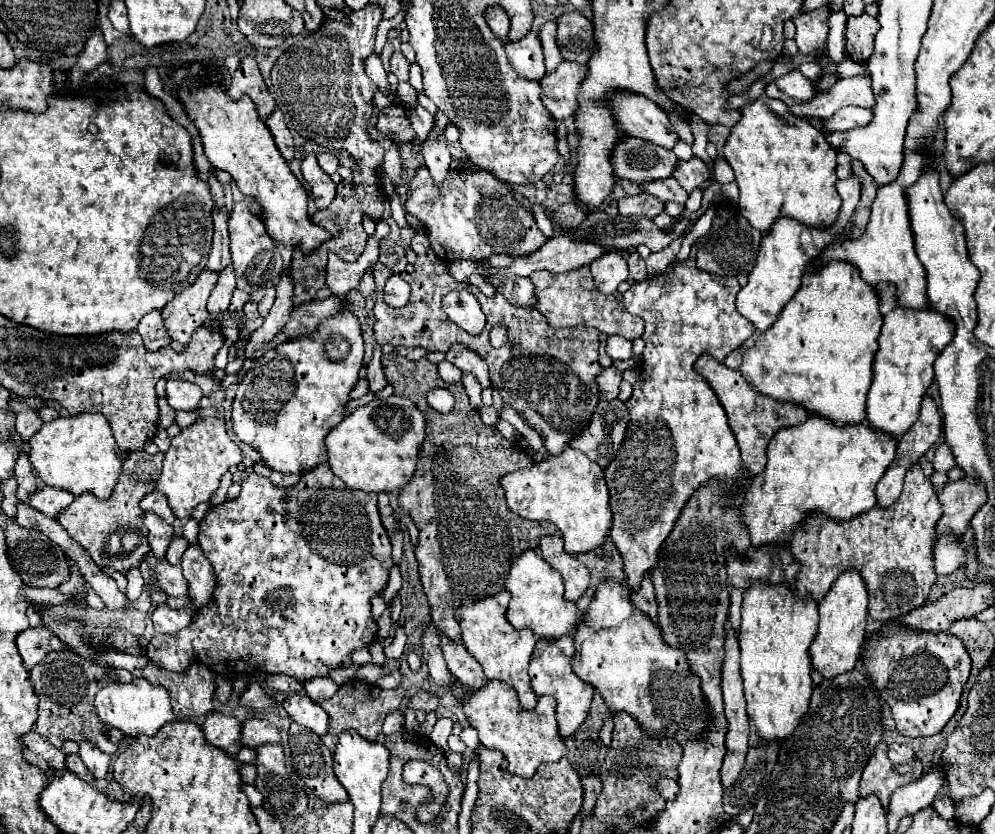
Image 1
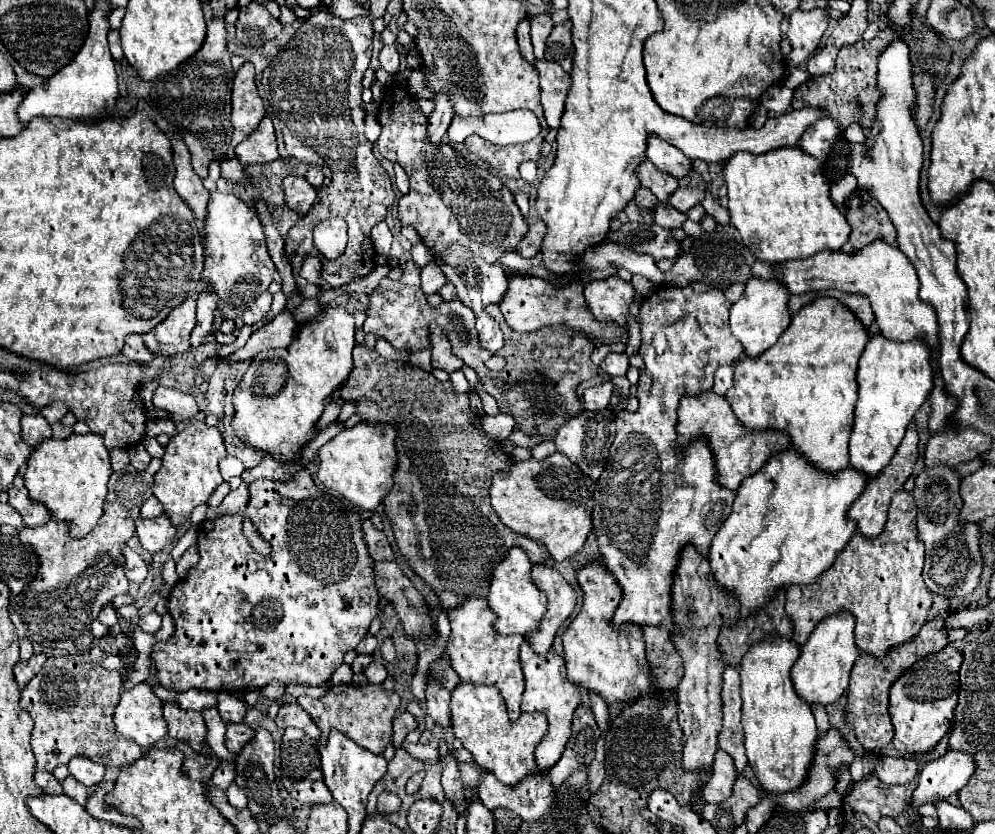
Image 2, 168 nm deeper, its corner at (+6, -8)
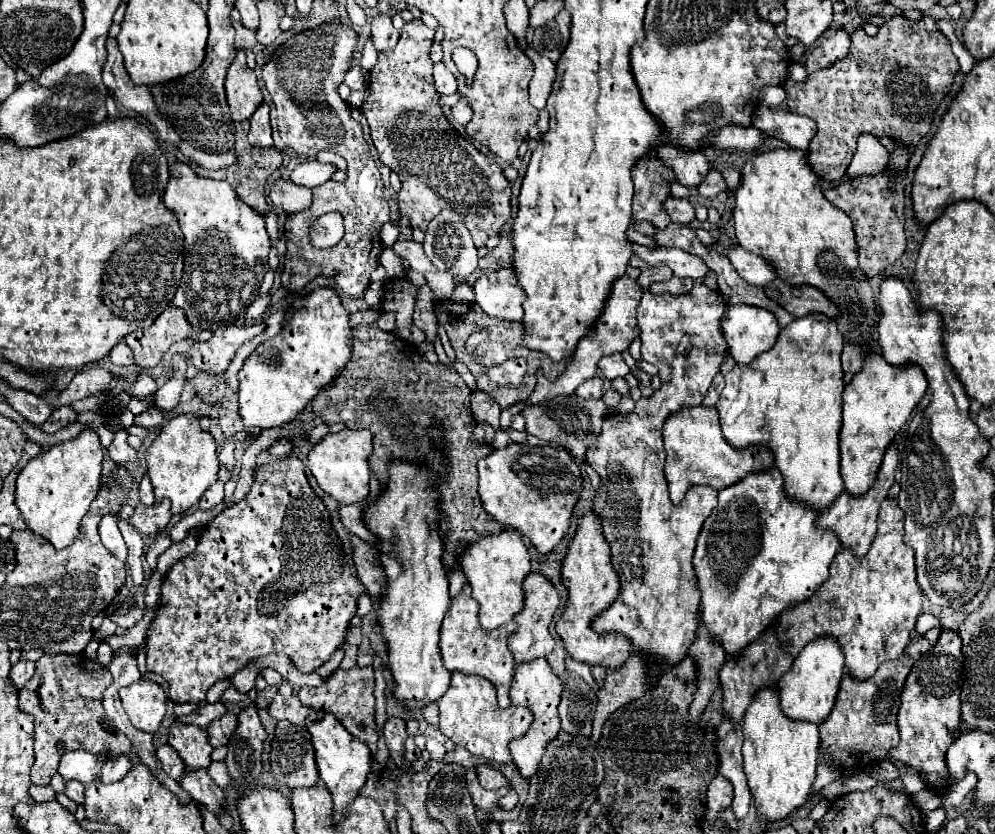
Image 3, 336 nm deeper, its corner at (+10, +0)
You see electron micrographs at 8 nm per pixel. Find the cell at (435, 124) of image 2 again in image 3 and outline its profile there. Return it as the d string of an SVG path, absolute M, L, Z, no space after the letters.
M440 62L434 66L434 86L436 86L436 92L440 96L448 96L448 94L454 94L456 92L456 78L454 74Z

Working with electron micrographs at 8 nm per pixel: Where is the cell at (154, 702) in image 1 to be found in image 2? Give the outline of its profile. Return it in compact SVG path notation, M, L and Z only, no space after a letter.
M138 684L120 694L120 702L114 712L114 724L116 724L116 732L120 736L134 740L142 750L148 750L152 744L156 744L168 732L168 724L162 716L162 700L152 692L150 684Z

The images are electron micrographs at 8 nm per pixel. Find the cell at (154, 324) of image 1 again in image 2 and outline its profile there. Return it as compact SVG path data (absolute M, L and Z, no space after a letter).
M130 334L126 338L126 344L122 348L122 356L126 356L132 362L148 362L148 360L158 358L158 356L150 356L146 346L142 344L142 336L140 334Z

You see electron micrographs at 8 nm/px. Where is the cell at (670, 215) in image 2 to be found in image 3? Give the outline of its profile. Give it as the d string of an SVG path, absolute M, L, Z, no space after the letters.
M670 196L664 202L664 208L666 208L666 214L670 216L670 220L676 222L676 224L690 224L694 220L694 208L688 200Z

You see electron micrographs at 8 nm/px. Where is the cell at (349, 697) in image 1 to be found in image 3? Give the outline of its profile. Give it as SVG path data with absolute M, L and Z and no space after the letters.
M354 666L352 670L336 670L318 688L308 688L308 686L300 688L298 698L304 706L312 706L320 714L334 714L354 738L368 744L370 752L376 754L378 726L376 726L376 708L374 708L374 694L372 692L374 692L372 666L368 666L368 668Z

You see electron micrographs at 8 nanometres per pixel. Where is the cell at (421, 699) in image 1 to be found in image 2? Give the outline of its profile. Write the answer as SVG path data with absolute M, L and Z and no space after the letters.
M402 712L398 718L394 718L394 734L392 734L392 746L402 748L406 734L418 728L418 720L410 712Z

